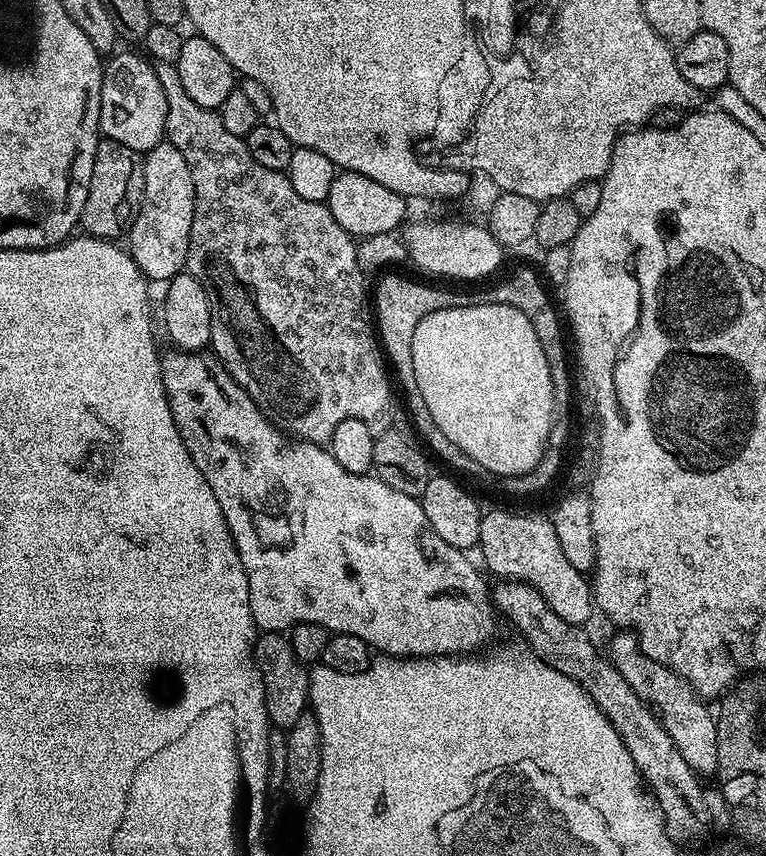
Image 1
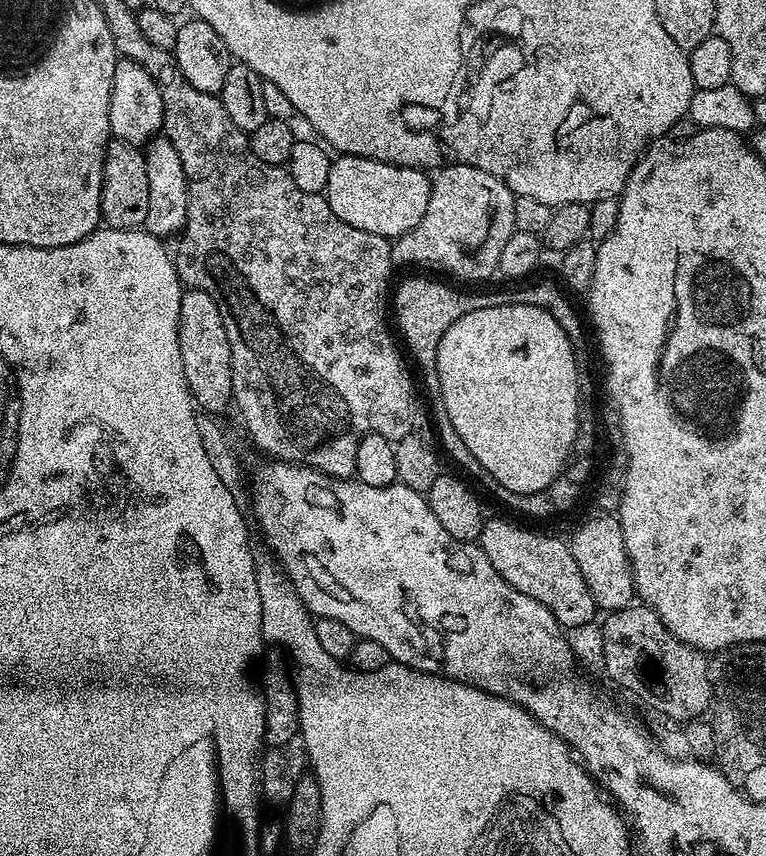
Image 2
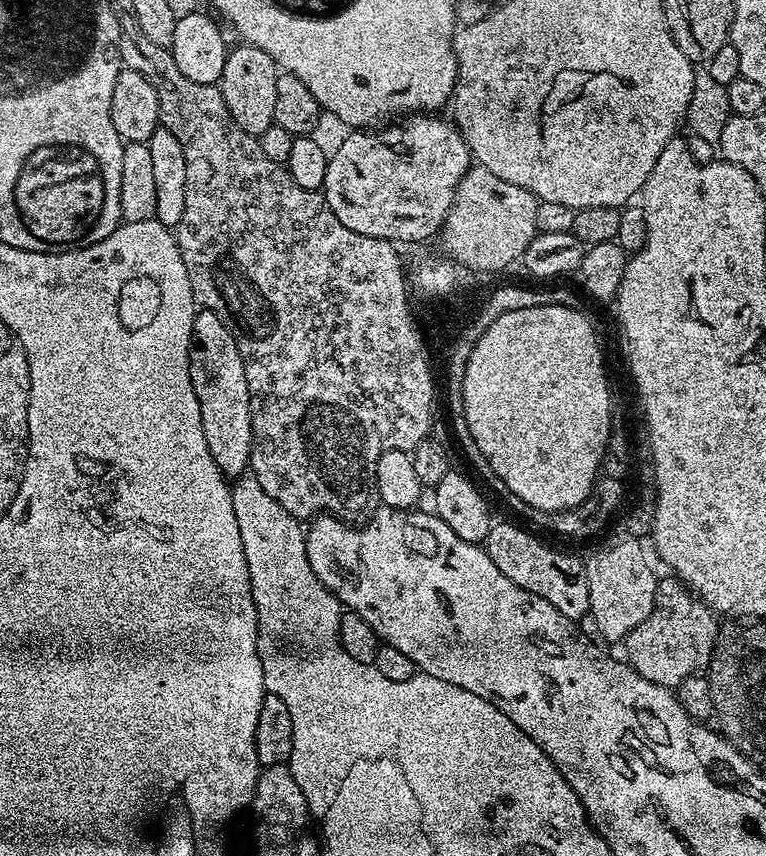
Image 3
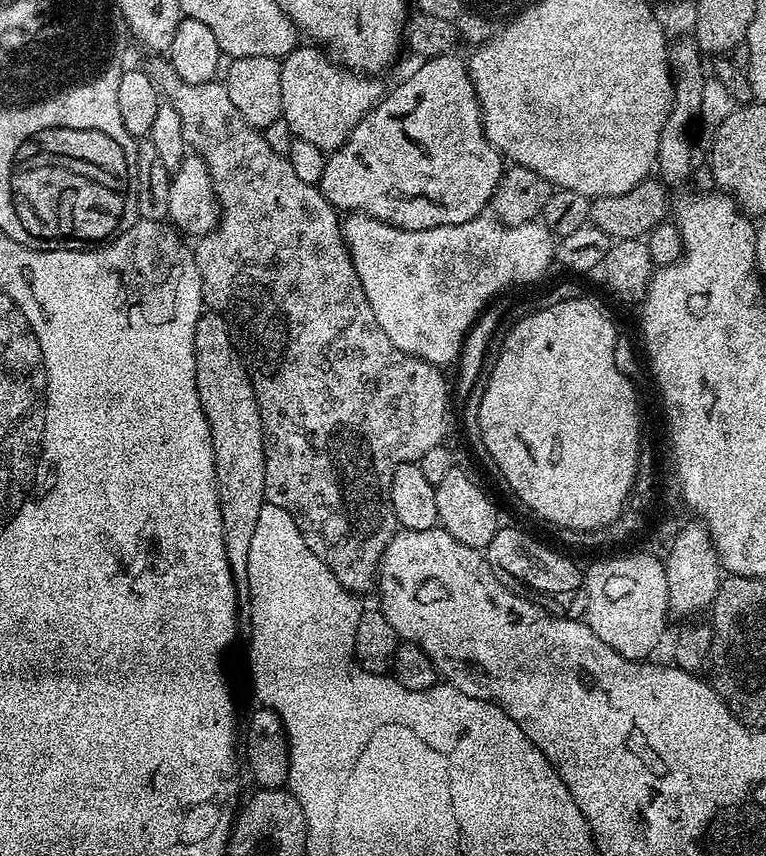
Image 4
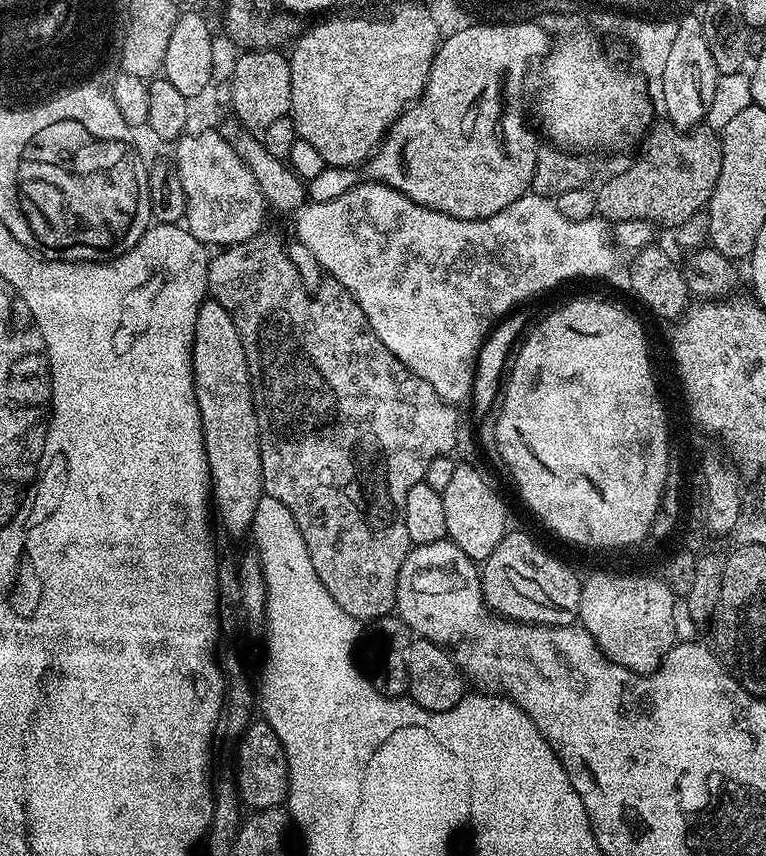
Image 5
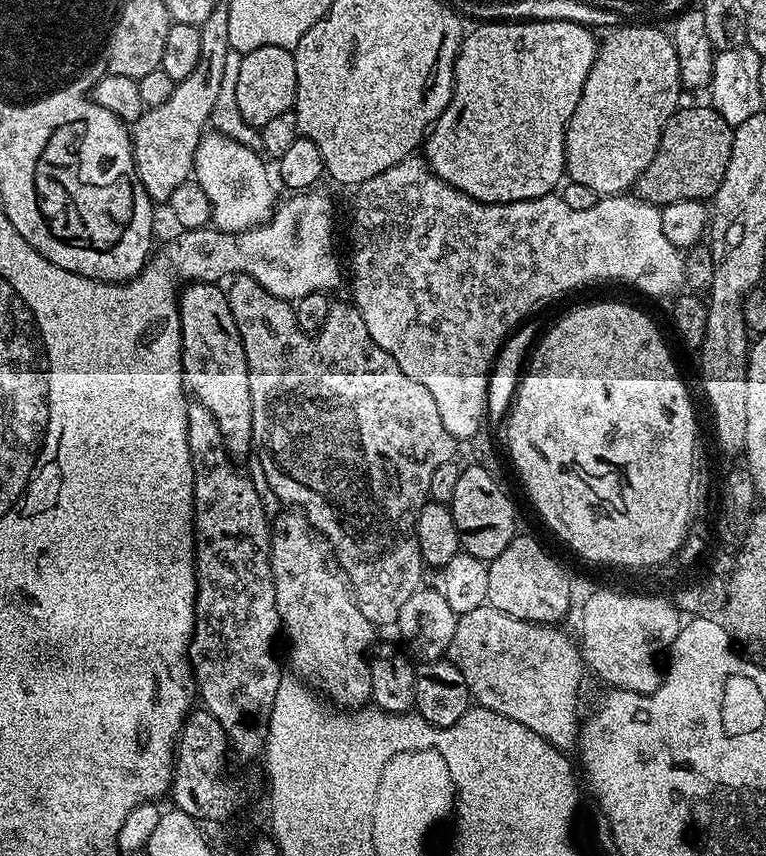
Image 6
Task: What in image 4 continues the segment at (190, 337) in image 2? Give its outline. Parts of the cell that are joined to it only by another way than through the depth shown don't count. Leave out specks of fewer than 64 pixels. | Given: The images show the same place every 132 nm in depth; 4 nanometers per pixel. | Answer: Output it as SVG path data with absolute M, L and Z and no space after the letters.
M208 310L198 318L198 326L194 330L194 350L196 389L210 426L210 447L214 450L216 493L222 510L222 542L226 542L226 562L232 571L232 585L236 587L236 603L244 606L250 598L250 542L254 538L254 525L258 522L258 510L262 510L266 503L264 427L252 379L248 377L248 367L240 357L226 322L218 313Z

